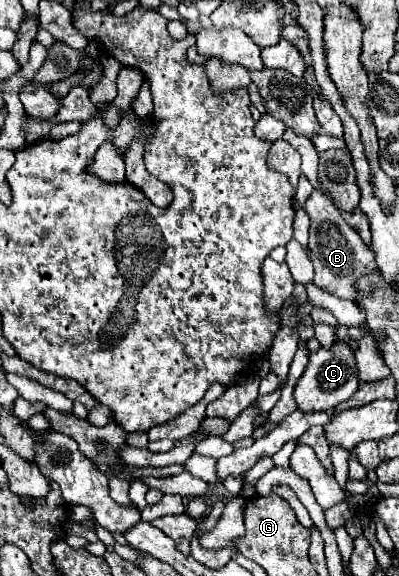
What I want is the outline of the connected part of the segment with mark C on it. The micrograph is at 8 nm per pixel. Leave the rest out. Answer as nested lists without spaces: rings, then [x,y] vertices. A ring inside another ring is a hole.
[[[334,342],[332,350],[320,348],[318,352],[310,354],[310,362],[300,376],[294,388],[294,400],[300,412],[330,412],[338,404],[350,400],[358,390],[358,376],[356,376],[356,362],[352,348],[346,342]]]

